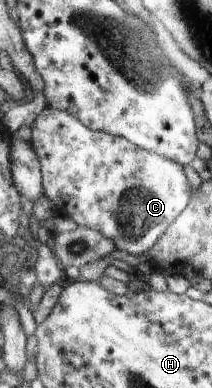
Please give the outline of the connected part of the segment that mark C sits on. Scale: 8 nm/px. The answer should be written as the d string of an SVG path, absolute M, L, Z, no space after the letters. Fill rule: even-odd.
M47 106L34 123L33 142L43 164L46 196L59 215L68 216L81 226L99 230L117 246L133 256L150 252L163 232L187 208L191 184L185 180L183 166L159 153L149 152L129 139L96 131L70 112Z

